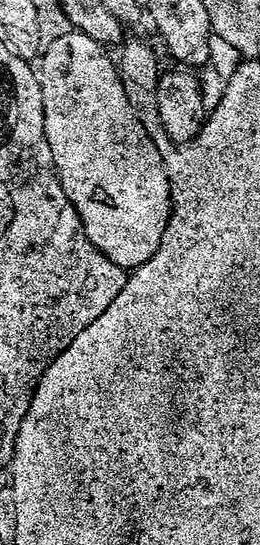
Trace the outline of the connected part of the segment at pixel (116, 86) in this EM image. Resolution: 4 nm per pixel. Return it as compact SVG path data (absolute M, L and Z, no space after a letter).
M77 31L62 35L42 49L42 62L36 65L36 76L40 83L40 95L44 103L44 135L48 139L48 147L52 151L52 163L56 175L60 179L60 187L64 191L64 195L68 195L72 207L76 207L78 210L84 227L84 235L90 240L92 247L96 247L103 255L110 257L112 263L116 263L121 269L133 271L137 265L142 265L148 259L152 259L156 247L160 247L160 235L164 235L166 220L170 218L170 185L166 179L163 150L160 151L154 146L148 129L138 121L128 99L125 98L115 58L109 57L102 49L105 48L99 41Z

